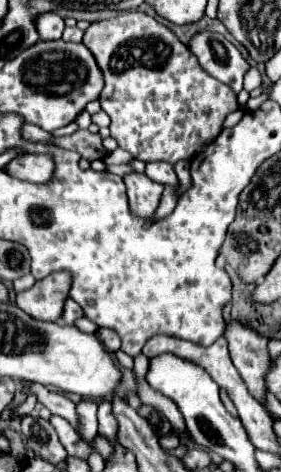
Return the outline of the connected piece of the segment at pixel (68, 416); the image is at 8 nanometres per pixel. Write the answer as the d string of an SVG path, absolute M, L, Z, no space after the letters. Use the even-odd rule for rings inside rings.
M32 385L30 389L32 393L36 393L38 401L50 409L50 413L56 413L60 417L64 417L68 423L72 423L72 427L78 431L80 429L80 415L76 415L76 405L66 399L64 395L58 395L58 393L52 393L52 391L46 391L44 385Z

